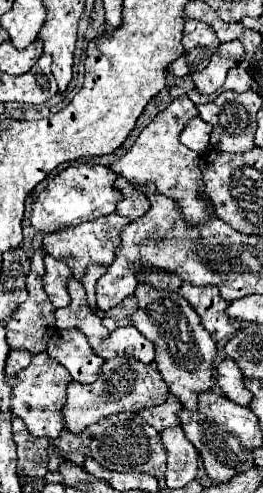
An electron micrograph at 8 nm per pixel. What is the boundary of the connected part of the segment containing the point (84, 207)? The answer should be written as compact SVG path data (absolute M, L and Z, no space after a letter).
M73 162L69 168L55 174L55 178L49 180L47 188L41 190L33 204L31 224L35 230L41 232L55 232L57 228L75 226L85 220L95 220L99 216L107 216L115 212L117 200L121 200L121 192L113 186L117 180L117 174L103 166L103 164L91 164L91 162Z

